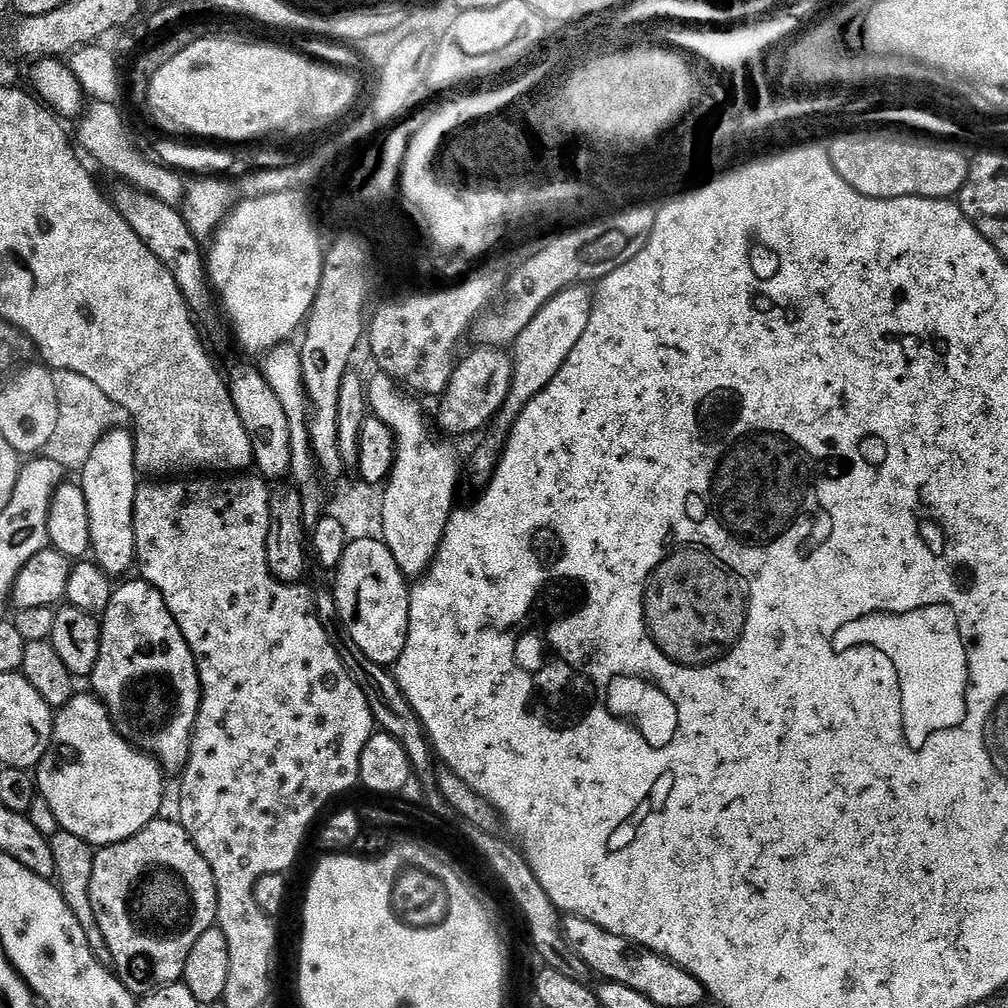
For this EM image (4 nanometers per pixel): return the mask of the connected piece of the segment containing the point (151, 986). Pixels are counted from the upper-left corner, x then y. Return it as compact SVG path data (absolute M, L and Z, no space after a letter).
M164 819L150 821L137 836L120 844L97 847L94 874L90 878L90 890L86 893L87 899L92 899L96 924L112 955L111 967L126 990L137 998L183 981L186 960L190 958L194 944L217 923L219 910L219 890L206 858L199 852L183 824L175 819Z

